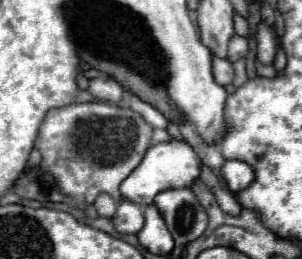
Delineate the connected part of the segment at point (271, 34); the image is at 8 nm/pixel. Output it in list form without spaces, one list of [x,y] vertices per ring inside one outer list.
[[[263,21],[257,27],[257,59],[263,65],[271,65],[277,53],[275,41],[275,25],[265,25]]]

